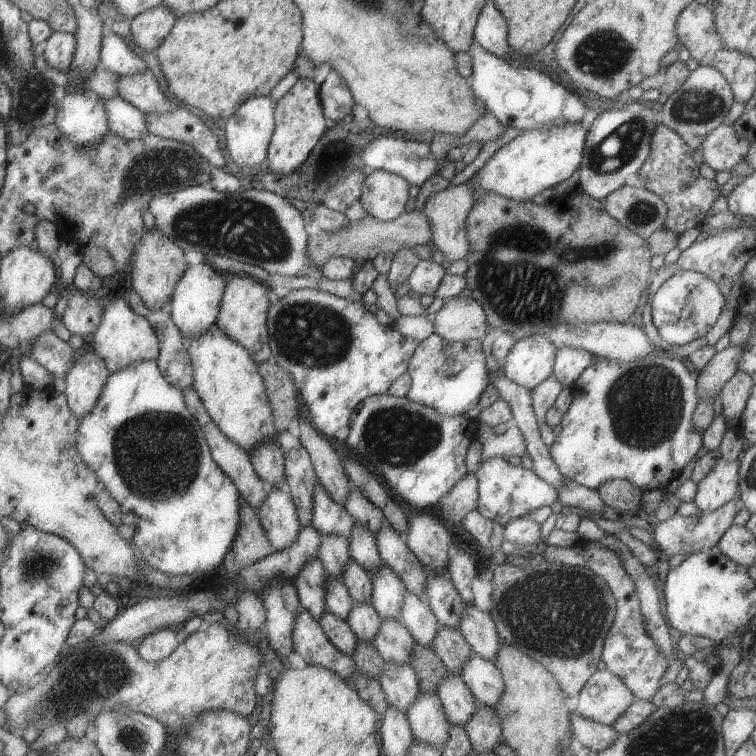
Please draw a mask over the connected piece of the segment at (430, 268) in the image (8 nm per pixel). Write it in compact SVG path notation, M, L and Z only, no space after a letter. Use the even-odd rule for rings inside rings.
M420 260L405 282L411 287L410 294L421 300L429 300L439 287L445 271L433 260Z

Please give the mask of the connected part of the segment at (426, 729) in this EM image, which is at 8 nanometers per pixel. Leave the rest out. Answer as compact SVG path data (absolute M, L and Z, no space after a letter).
M421 691L406 709L411 735L423 743L442 750L450 723L435 691Z

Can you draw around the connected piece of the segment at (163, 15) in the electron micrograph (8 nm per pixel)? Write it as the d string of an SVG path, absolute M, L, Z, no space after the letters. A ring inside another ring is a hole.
M165 5L145 10L129 20L133 44L145 51L156 50L167 37L176 16Z

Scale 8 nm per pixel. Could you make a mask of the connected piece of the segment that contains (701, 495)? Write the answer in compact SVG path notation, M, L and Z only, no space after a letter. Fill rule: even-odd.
M721 458L716 462L716 466L699 480L692 502L701 513L711 513L736 496L738 464L739 460L725 461Z

